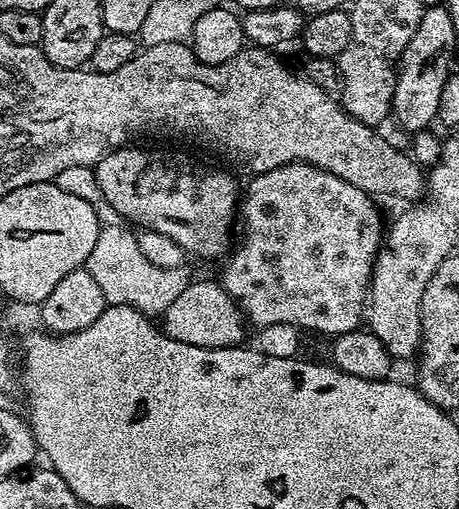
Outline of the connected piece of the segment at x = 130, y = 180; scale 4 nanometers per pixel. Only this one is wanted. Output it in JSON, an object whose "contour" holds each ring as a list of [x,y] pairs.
{"contour":[[[124,145],[104,155],[93,168],[95,183],[103,199],[119,215],[124,215],[132,224],[140,223],[167,239],[172,239],[183,251],[200,255],[203,259],[226,256],[232,250],[231,226],[236,226],[237,212],[241,207],[241,187],[227,171],[194,163],[187,155],[174,155],[171,151],[143,152],[136,145]]]}

